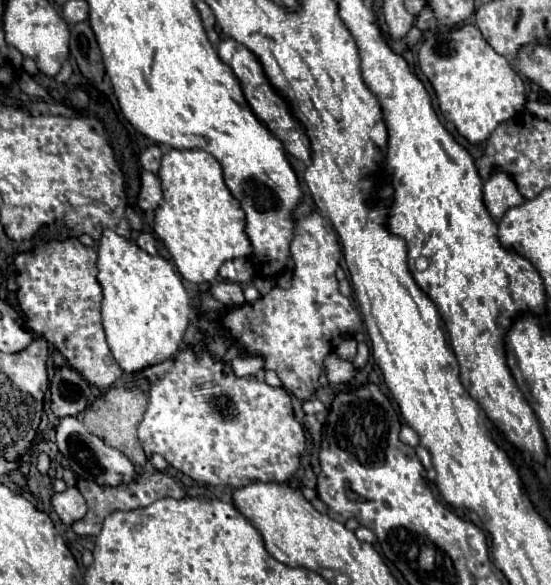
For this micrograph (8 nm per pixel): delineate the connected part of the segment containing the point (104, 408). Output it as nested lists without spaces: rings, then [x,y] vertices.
[[[110,387],[102,397],[98,397],[84,413],[82,413],[82,423],[88,427],[90,433],[98,435],[106,445],[120,449],[134,465],[142,467],[148,457],[136,437],[138,423],[142,421],[142,415],[148,405],[148,395],[138,389],[138,387]]]

